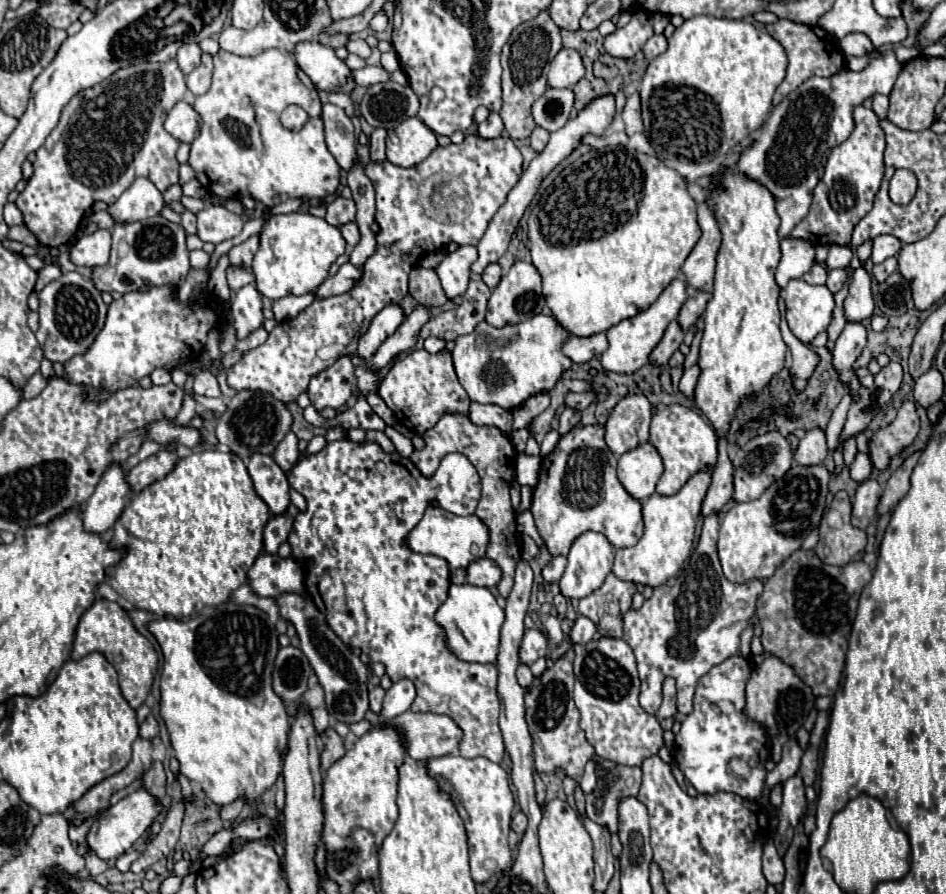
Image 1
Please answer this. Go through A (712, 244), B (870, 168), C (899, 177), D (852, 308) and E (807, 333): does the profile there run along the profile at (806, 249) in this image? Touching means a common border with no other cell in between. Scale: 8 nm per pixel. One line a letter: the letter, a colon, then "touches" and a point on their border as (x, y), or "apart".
A: apart
B: touches (803, 239)
C: apart
D: apart
E: touches (791, 279)

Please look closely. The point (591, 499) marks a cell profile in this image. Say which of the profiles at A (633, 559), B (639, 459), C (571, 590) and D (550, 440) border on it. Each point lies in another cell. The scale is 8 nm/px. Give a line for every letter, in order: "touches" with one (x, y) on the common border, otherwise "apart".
A: touches (641, 532)
B: touches (622, 484)
C: touches (592, 531)
D: touches (553, 447)

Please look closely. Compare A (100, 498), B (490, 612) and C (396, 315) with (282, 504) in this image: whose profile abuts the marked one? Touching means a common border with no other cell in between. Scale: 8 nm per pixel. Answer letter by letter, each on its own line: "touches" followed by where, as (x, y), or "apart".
A: apart
B: apart
C: apart

